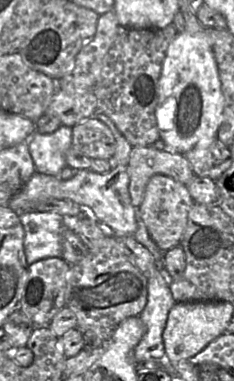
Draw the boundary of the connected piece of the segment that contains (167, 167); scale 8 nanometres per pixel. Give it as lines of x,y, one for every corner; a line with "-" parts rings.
153,146
132,149
128,163
129,194
131,203
138,208
143,200
146,186
152,176
162,174
187,184
194,173
182,153
160,150

